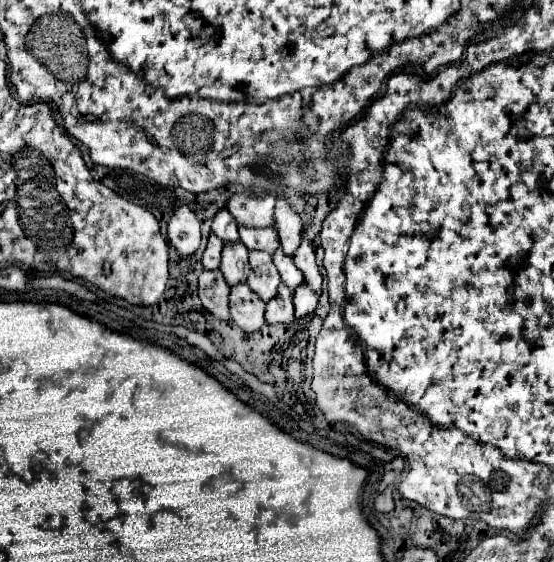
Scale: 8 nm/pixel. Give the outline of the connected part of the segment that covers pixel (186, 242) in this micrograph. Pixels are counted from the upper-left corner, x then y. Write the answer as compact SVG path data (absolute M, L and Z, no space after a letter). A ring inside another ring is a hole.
M180 207L168 223L168 241L180 259L190 259L200 245L200 221L190 207Z

